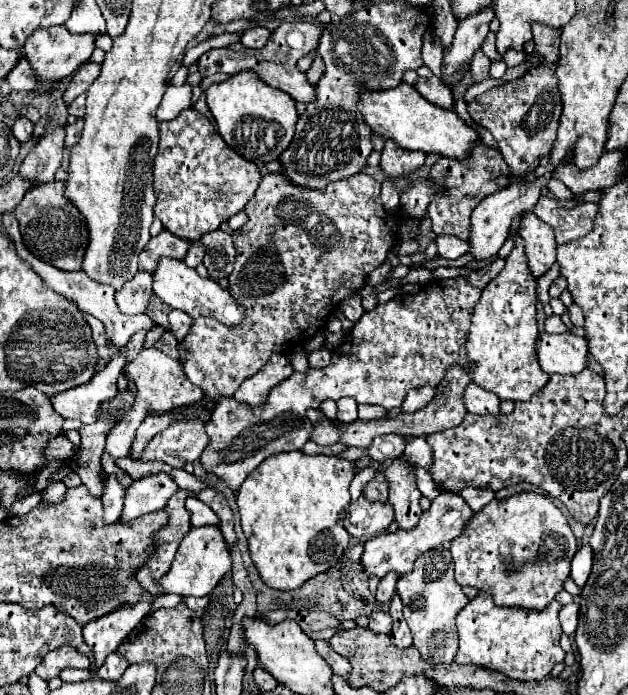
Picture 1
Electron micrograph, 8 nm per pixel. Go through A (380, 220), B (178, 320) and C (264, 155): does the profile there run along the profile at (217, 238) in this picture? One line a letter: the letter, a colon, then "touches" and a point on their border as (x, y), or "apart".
A: touches (235, 255)
B: apart
C: apart

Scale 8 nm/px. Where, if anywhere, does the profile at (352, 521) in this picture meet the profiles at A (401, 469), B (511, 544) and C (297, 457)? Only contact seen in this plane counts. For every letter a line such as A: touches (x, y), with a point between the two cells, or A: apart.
A: touches (392, 510)
B: apart
C: touches (343, 520)

